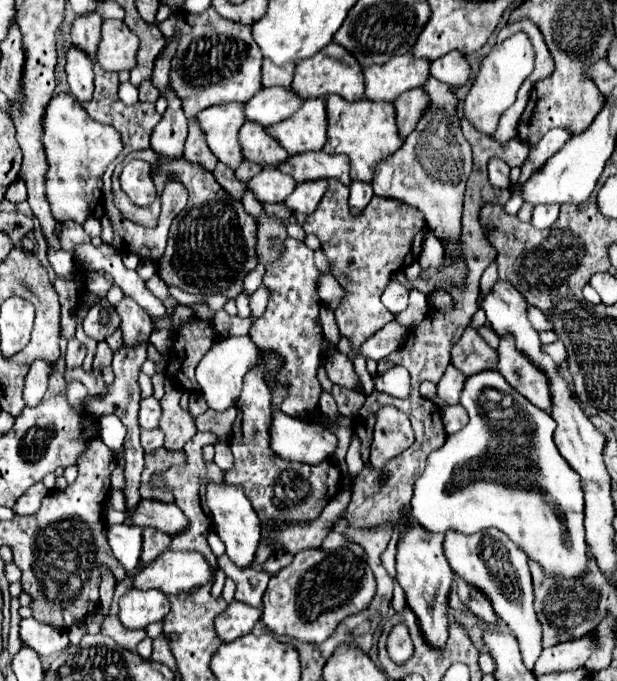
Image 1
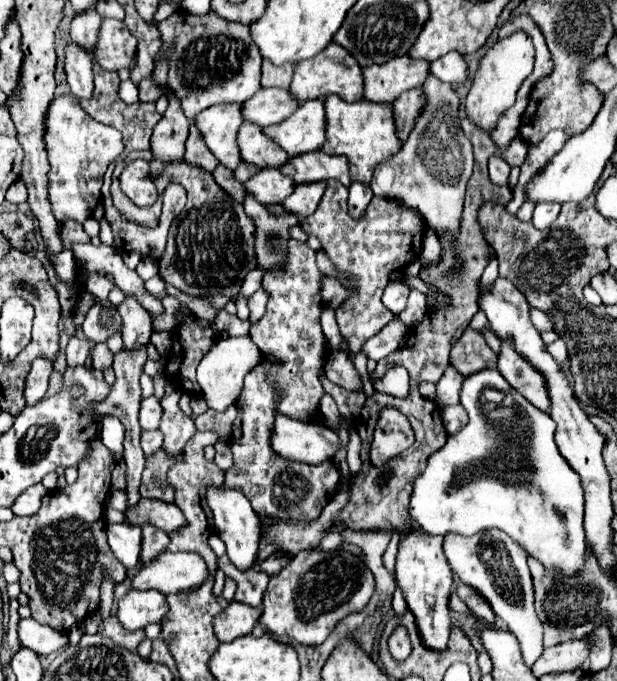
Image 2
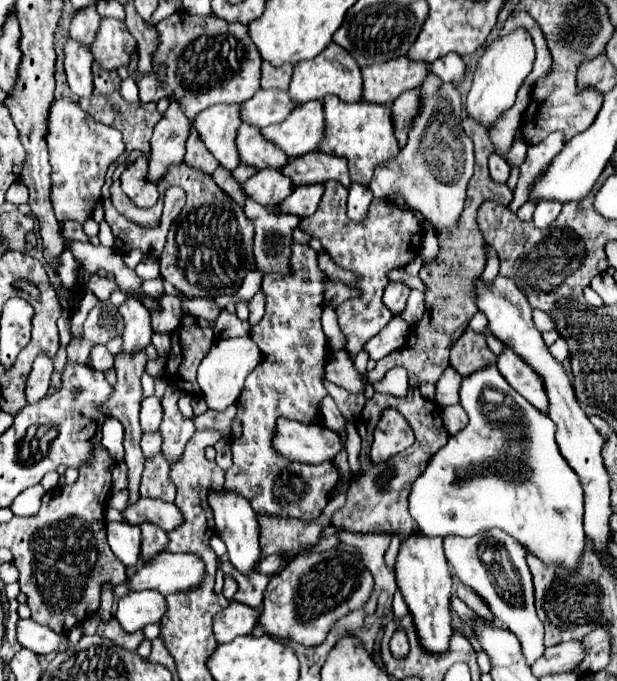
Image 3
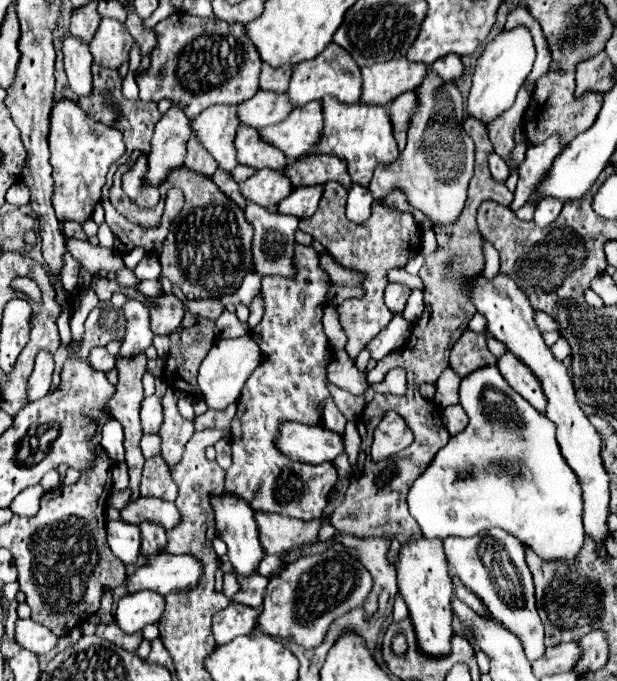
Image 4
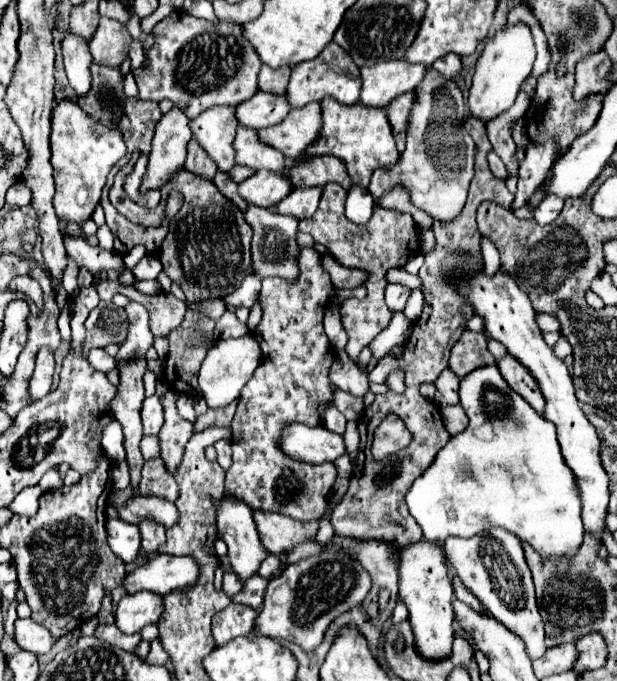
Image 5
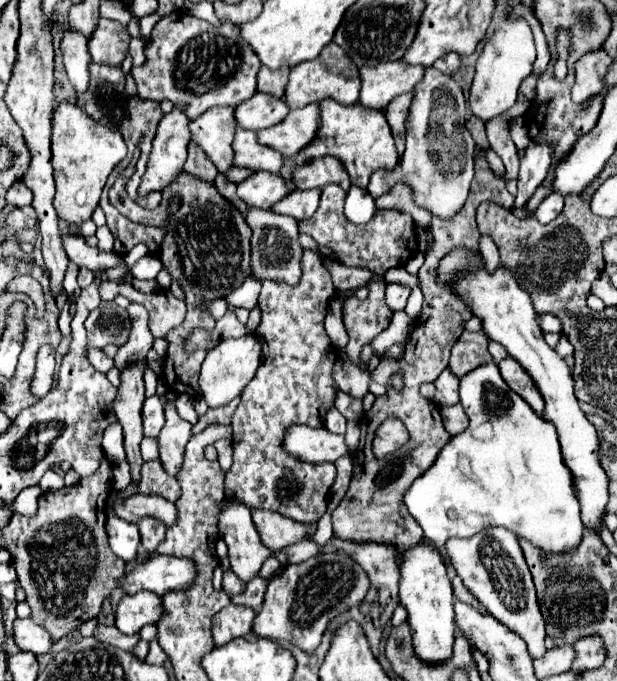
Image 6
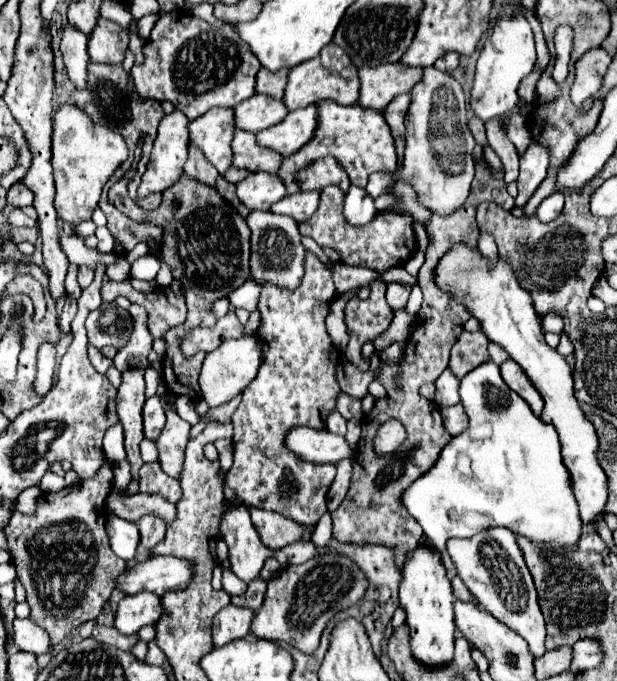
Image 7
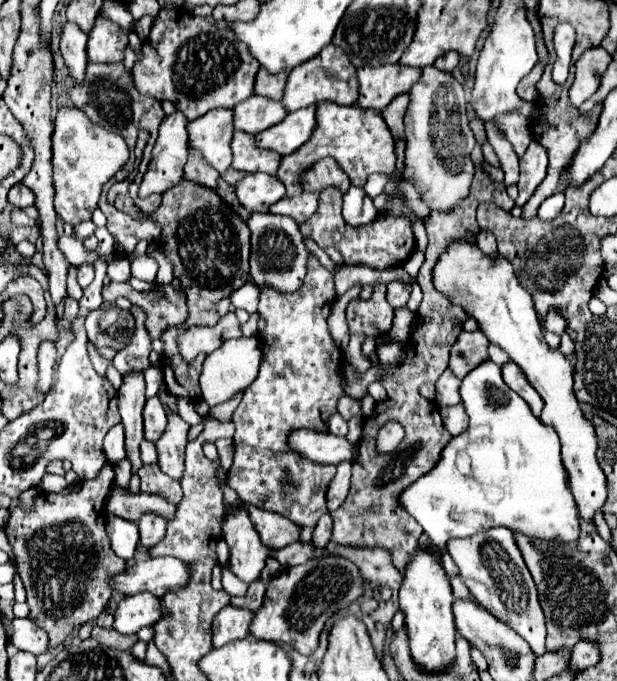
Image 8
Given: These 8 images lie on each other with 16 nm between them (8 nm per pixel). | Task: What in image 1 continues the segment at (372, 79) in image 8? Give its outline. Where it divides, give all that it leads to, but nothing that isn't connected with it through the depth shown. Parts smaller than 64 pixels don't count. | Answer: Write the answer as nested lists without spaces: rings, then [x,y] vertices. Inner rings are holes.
[[[412,54],[394,56],[382,66],[364,68],[366,98],[394,102],[402,92],[424,86],[430,76],[430,60]]]

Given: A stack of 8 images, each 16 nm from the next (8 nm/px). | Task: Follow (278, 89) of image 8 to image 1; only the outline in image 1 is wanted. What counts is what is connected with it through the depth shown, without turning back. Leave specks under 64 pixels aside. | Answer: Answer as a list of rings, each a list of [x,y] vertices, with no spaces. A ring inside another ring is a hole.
[[[264,60],[264,64],[262,64],[262,84],[266,88],[268,86],[288,88],[292,84],[292,78],[294,78],[294,66],[296,64],[276,66],[276,64],[272,64],[272,60]]]

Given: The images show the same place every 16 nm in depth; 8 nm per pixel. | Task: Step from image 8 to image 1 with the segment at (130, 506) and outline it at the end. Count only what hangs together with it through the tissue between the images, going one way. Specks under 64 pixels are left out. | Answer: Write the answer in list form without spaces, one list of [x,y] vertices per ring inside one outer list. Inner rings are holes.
[[[140,500],[136,510],[130,514],[130,520],[140,528],[152,526],[166,532],[168,536],[188,528],[188,518],[176,504],[162,504],[156,500]]]

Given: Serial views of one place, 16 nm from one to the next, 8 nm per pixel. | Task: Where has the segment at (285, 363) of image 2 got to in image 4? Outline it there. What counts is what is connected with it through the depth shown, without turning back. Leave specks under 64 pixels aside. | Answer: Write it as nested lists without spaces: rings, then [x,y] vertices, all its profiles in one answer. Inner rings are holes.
[[[296,244],[294,248],[294,268],[296,274],[292,278],[284,276],[264,276],[262,278],[262,296],[264,296],[264,318],[258,326],[250,330],[254,342],[260,346],[264,358],[260,366],[250,374],[246,380],[246,386],[238,398],[238,412],[232,420],[232,456],[234,464],[226,470],[226,490],[236,492],[238,496],[244,496],[252,510],[260,512],[272,512],[280,516],[290,516],[298,520],[316,520],[322,516],[328,498],[334,490],[334,484],[338,480],[338,472],[334,464],[300,464],[292,462],[286,456],[282,456],[274,448],[274,438],[278,437],[280,420],[297,421],[314,426],[320,422],[318,407],[322,402],[331,397],[327,388],[326,366],[332,360],[328,338],[322,330],[322,310],[326,306],[326,290],[328,290],[328,274],[320,270],[318,266],[318,252],[310,246]]]

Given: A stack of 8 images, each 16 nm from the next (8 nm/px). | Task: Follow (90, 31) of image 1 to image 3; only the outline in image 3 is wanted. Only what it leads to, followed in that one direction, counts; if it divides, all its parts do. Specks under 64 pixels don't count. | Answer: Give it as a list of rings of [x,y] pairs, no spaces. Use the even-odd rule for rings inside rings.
[[[90,6],[82,12],[76,12],[70,24],[70,38],[84,44],[86,48],[92,46],[92,40],[96,40],[96,32],[100,28],[100,14],[96,12],[96,6]]]

